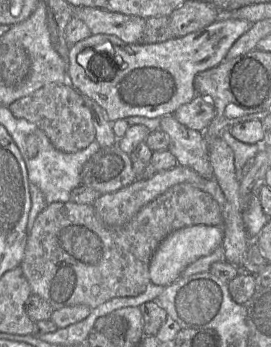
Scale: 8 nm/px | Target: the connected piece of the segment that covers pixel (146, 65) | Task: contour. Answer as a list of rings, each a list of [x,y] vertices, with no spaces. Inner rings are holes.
[[[227,19],[227,20],[223,20],[223,21],[217,21],[216,20],[215,22],[210,24],[209,26],[207,26],[203,29],[200,29],[198,31],[189,33],[183,37],[172,38],[172,39],[169,39],[165,42],[154,43],[154,44],[132,44],[132,43],[124,42],[123,40],[121,40],[120,38],[118,38],[115,35],[110,35],[110,34],[95,34],[95,35],[93,35],[92,34],[91,36],[89,36],[83,40],[80,40],[73,45],[70,45],[69,53],[68,53],[67,81],[82,96],[89,97],[92,100],[94,100],[95,102],[97,102],[103,108],[108,120],[111,122],[115,122],[116,120],[119,120],[119,119],[126,119],[127,117],[131,117],[131,116],[143,116],[143,117],[147,117],[147,118],[161,118],[165,115],[174,114],[174,112],[180,106],[182,106],[183,104],[189,103],[197,95],[196,89],[194,87],[194,79],[195,79],[196,75],[202,71],[213,68],[213,67],[219,65],[221,62],[223,62],[225,60],[227,52],[229,51],[231,46],[236,42],[236,40],[240,36],[242,36],[244,33],[246,33],[251,28],[251,26],[252,26],[251,22],[249,22],[247,20],[243,20],[243,19]],[[104,44],[111,44],[112,52],[106,53],[105,48],[107,48],[107,46],[105,46]],[[87,47],[94,49],[97,54],[105,55],[110,59],[111,63],[116,67],[116,74],[114,75],[114,77],[112,79],[98,79],[95,75],[92,74],[92,72],[90,71],[90,68],[89,68],[89,64],[90,64],[93,57],[91,57],[90,59],[86,58],[84,60],[84,55],[83,55],[82,62],[80,62],[80,64],[79,64],[79,55],[78,54],[83,49],[85,49]]]

